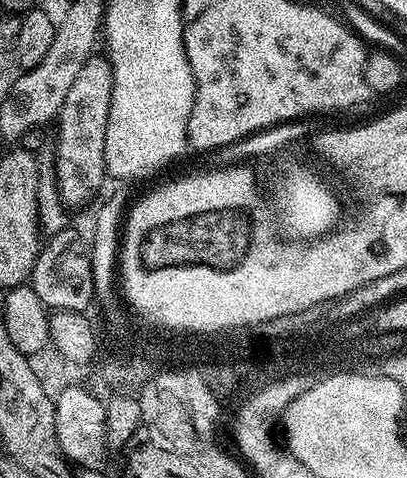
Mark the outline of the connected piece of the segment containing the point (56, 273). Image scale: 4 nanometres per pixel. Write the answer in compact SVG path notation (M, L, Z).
M71 227L60 231L60 235L49 237L45 244L39 248L38 258L30 272L28 284L30 288L36 291L36 295L40 295L40 303L44 303L47 310L86 313L89 310L89 305L91 307L95 304L90 247L87 238L85 236L82 238L76 229Z

